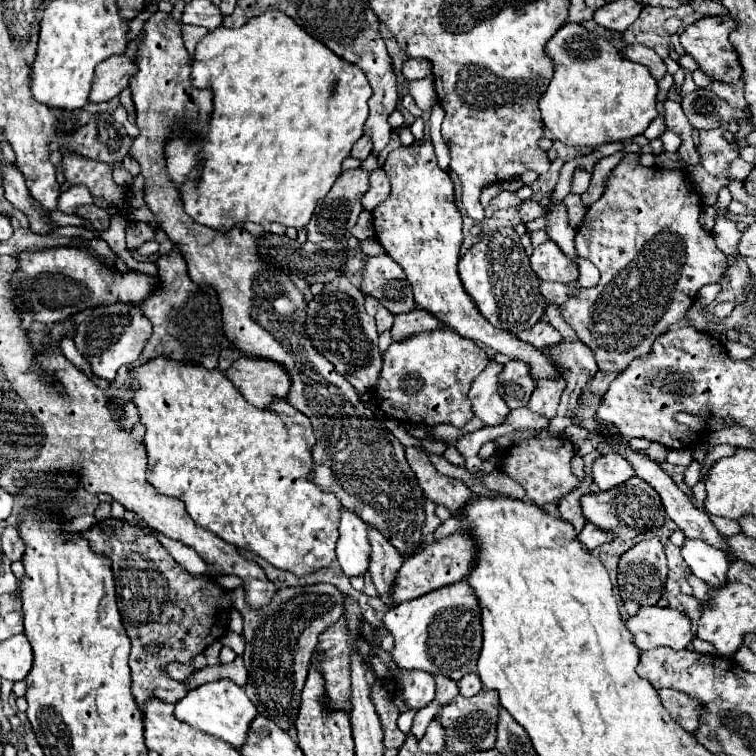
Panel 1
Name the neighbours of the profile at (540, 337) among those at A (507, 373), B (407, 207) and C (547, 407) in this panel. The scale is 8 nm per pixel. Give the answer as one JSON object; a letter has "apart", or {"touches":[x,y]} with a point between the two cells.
{"A":"apart","B":{"touches":[529,343]},"C":"apart"}

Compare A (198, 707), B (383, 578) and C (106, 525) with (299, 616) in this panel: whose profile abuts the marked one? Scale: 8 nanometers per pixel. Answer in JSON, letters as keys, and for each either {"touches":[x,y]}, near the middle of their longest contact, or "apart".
{"A":{"touches":[250,700]},"B":"apart","C":{"touches":[231,599]}}

